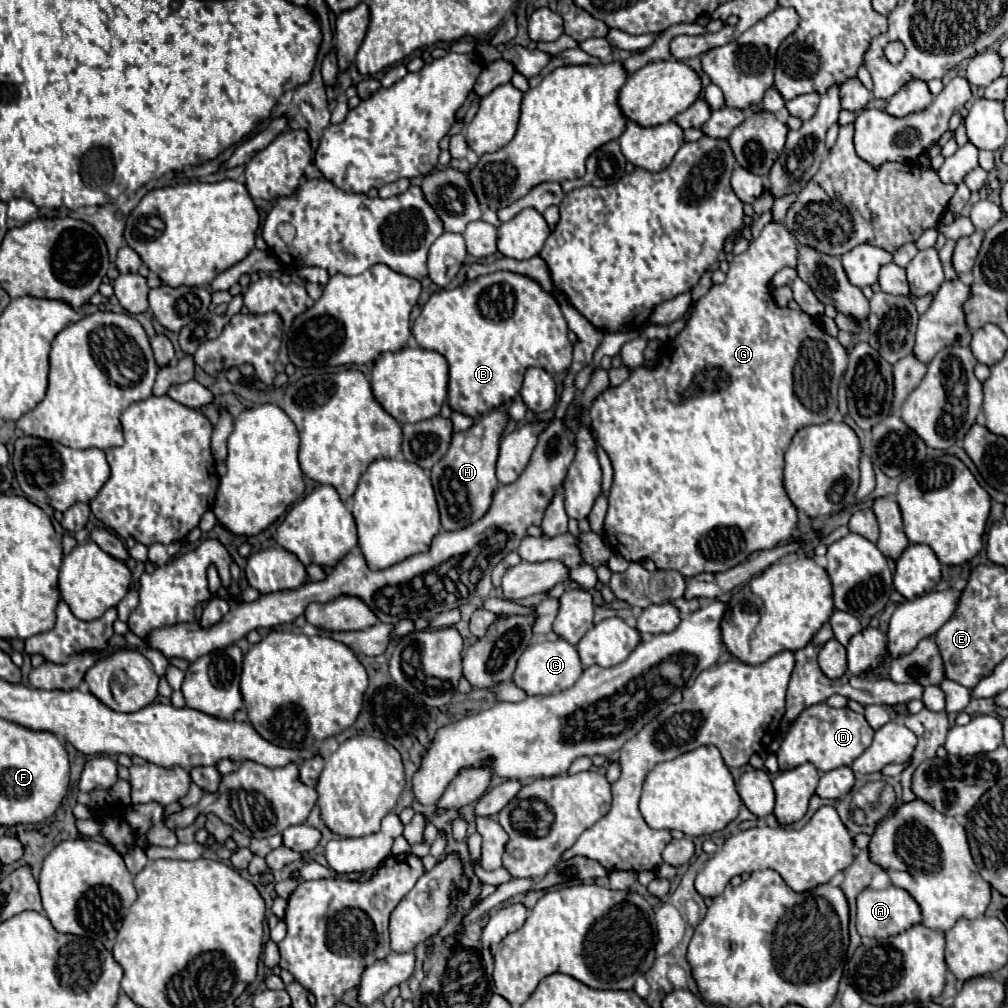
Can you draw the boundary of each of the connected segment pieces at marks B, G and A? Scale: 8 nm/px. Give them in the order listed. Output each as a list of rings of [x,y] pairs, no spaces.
[[[513,272],[485,274],[475,280],[467,280],[453,290],[435,292],[423,306],[421,316],[413,322],[413,336],[421,348],[445,356],[449,364],[447,404],[451,410],[471,418],[479,418],[499,404],[509,404],[519,394],[527,368],[539,366],[549,374],[557,374],[571,366],[573,344],[567,338],[567,322],[559,310],[557,300],[535,280]]]
[[[767,224],[757,240],[751,246],[733,258],[729,264],[725,284],[715,284],[711,290],[697,302],[697,308],[687,322],[687,326],[671,340],[661,362],[653,370],[637,368],[621,386],[607,388],[599,394],[599,398],[591,404],[589,416],[593,428],[597,432],[599,446],[607,452],[613,464],[613,484],[609,494],[609,508],[605,516],[605,538],[609,546],[619,552],[629,562],[641,562],[645,558],[653,560],[661,570],[677,570],[685,578],[693,578],[701,572],[727,572],[729,568],[743,562],[751,552],[775,548],[779,542],[789,540],[793,528],[797,526],[797,510],[785,494],[783,488],[783,456],[789,448],[793,434],[811,424],[825,424],[833,420],[833,412],[837,418],[837,394],[839,382],[847,370],[847,352],[839,344],[837,338],[829,336],[809,314],[803,310],[787,310],[779,308],[771,300],[769,282],[775,272],[783,266],[795,266],[797,246],[791,240],[789,232],[781,224]]]
[[[889,886],[885,890],[871,890],[865,888],[857,896],[857,932],[867,938],[889,938],[895,934],[901,934],[903,930],[909,930],[911,926],[921,922],[921,910],[917,902],[909,896],[909,892]]]

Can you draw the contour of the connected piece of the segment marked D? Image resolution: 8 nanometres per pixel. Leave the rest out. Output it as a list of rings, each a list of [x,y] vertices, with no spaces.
[[[815,704],[801,712],[791,730],[787,732],[781,748],[777,752],[779,770],[791,770],[803,762],[811,762],[817,770],[827,772],[839,766],[849,766],[873,740],[873,728],[867,724],[863,714],[851,708],[831,708],[827,704]]]

